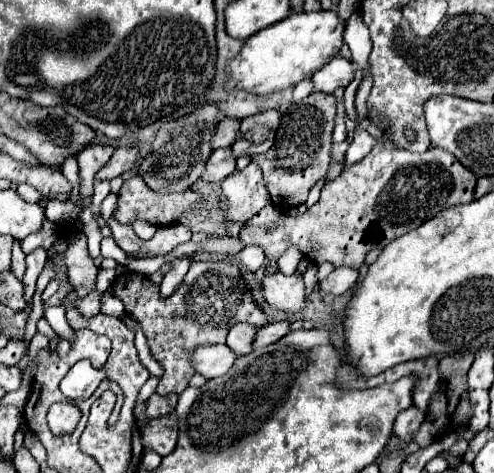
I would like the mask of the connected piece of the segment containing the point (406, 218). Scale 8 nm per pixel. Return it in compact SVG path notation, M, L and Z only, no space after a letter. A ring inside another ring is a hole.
M382 141L346 173L326 183L320 193L320 201L314 203L304 215L288 215L280 223L278 211L272 205L266 205L246 223L240 239L246 245L254 243L264 247L266 257L270 257L266 273L278 271L278 259L292 245L316 265L328 261L334 267L346 265L360 269L366 253L378 247L384 239L390 243L392 239L420 227L438 211L470 203L474 199L474 187L476 175L444 149L436 147L424 153L410 153L392 141ZM270 221L280 227L264 231L262 225L268 225Z

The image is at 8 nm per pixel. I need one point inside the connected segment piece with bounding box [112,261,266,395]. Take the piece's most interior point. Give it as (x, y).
(212, 297)

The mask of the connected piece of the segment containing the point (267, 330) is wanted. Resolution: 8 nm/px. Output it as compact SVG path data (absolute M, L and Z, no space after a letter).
M282 321L282 323L268 323L264 327L260 327L256 331L256 337L254 337L254 343L252 343L252 349L262 349L278 339L282 339L286 333L288 333L288 323Z

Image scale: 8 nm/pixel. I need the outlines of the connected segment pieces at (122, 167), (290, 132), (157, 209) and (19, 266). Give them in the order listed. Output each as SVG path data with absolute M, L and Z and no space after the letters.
M116 149L112 159L96 173L96 181L110 181L114 177L120 177L126 173L126 161L128 161L128 171L132 171L134 161L136 161L138 151L136 149Z
M312 93L300 103L292 103L284 111L274 137L274 145L266 153L252 157L252 163L256 163L264 173L270 203L278 211L288 211L292 207L302 205L308 199L310 189L328 175L334 119L336 97L326 93Z
M134 175L124 181L118 195L118 211L116 219L120 223L132 223L134 219L144 219L152 225L172 225L178 221L180 213L190 211L200 203L200 193L182 191L160 195L152 191L140 175Z
M16 241L12 247L12 267L10 267L10 269L12 269L14 277L22 281L22 277L24 277L24 273L26 273L26 265L24 265L24 251L22 251L18 241Z

